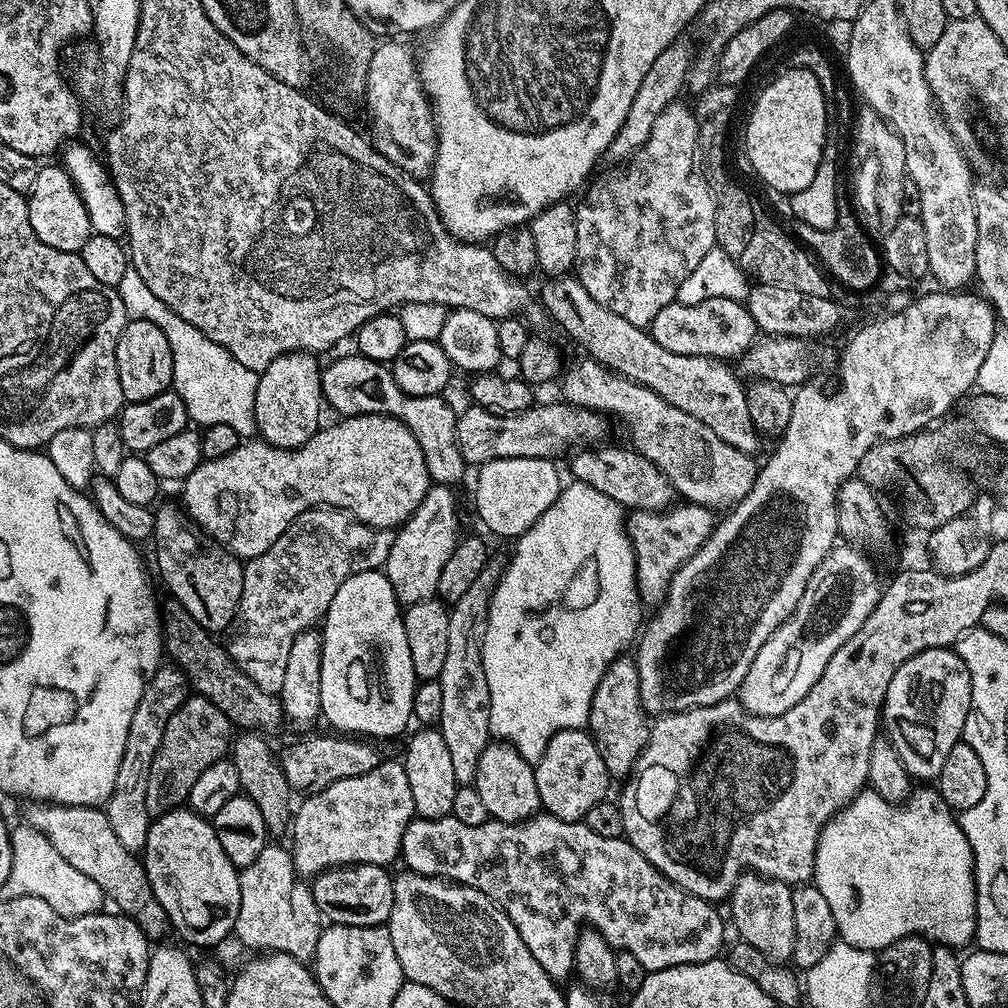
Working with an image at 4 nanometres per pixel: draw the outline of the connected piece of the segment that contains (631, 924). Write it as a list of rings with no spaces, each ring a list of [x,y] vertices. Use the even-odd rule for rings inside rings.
[[[537,814],[517,824],[490,818],[482,826],[466,826],[466,822],[458,822],[451,815],[437,820],[413,818],[406,826],[406,834],[402,834],[399,859],[402,864],[404,860],[403,867],[409,872],[439,876],[486,894],[514,922],[514,930],[522,934],[522,942],[538,958],[538,966],[557,982],[573,975],[576,939],[585,926],[597,928],[610,947],[634,954],[649,972],[715,960],[725,947],[726,920],[716,913],[713,901],[698,898],[667,880],[623,836],[602,838],[583,822],[566,822],[547,814]]]

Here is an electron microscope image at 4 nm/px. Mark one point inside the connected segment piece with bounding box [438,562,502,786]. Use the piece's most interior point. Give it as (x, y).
(465, 724)

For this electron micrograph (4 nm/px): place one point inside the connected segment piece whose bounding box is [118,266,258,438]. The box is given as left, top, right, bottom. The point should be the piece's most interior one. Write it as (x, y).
(217, 389)

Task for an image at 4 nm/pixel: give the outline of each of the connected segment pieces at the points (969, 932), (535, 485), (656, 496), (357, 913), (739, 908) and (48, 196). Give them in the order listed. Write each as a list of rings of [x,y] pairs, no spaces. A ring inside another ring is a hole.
[[[932,786],[913,787],[912,793],[902,804],[888,804],[876,792],[865,790],[855,796],[848,805],[822,830],[816,847],[814,862],[816,875],[814,883],[826,897],[826,903],[834,913],[834,922],[839,939],[850,942],[850,946],[858,946],[862,950],[879,953],[880,949],[890,946],[907,936],[922,936],[936,946],[960,950],[963,944],[971,945],[976,935],[976,875],[974,874],[974,854],[970,850],[970,842],[966,842],[966,834],[962,834],[962,826],[957,813],[946,806],[940,793]]]
[[[496,459],[479,467],[476,480],[476,510],[494,534],[518,538],[557,500],[562,479],[551,459]]]
[[[588,446],[577,451],[571,457],[571,459],[573,458],[571,475],[586,486],[594,486],[594,490],[602,490],[602,494],[606,494],[606,498],[614,498],[614,502],[618,502],[625,510],[662,512],[673,503],[673,486],[666,478],[666,474],[662,474],[662,470],[658,470],[658,466],[654,466],[654,462],[650,462],[645,456],[638,454],[631,446],[604,447]]]
[[[343,864],[341,868],[331,868],[320,872],[311,881],[312,897],[318,906],[321,917],[328,924],[345,924],[346,926],[370,926],[378,928],[387,925],[394,910],[394,876],[383,864]]]
[[[745,872],[743,876],[738,878],[738,882],[734,886],[734,890],[732,891],[730,897],[730,905],[732,904],[732,920],[730,916],[730,924],[736,927],[736,932],[741,941],[743,943],[749,944],[750,946],[754,946],[754,950],[762,950],[762,954],[766,954],[766,958],[770,958],[771,960],[775,960],[777,962],[788,962],[791,961],[792,951],[794,950],[794,898],[792,897],[792,889],[793,885],[791,884],[783,884],[780,880],[772,880],[769,876],[758,876],[754,872]]]
[[[59,163],[37,167],[34,186],[26,193],[30,226],[34,234],[46,246],[54,246],[54,250],[78,252],[82,246],[93,236],[90,226],[90,214],[86,214],[86,206],[70,178],[70,174]]]

